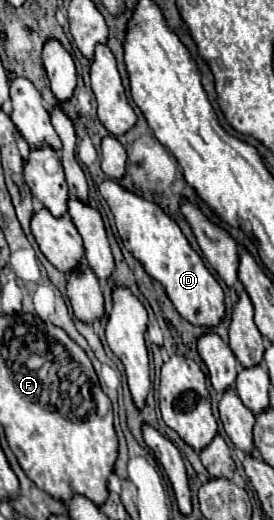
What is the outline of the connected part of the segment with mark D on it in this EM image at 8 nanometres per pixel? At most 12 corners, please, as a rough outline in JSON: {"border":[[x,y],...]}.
{"border":[[104,180],[122,244],[180,316],[216,326],[224,292],[178,224]]}

